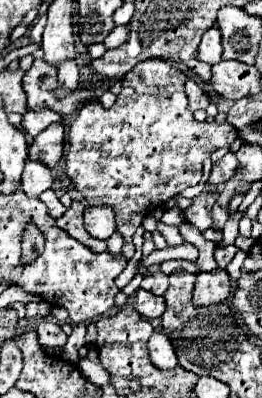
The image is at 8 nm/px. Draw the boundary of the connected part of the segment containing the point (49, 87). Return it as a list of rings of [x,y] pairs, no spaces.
[[[38,59],[34,61],[32,69],[26,71],[22,83],[24,83],[24,91],[28,95],[28,109],[32,109],[32,111],[48,107],[60,115],[70,115],[70,113],[74,113],[74,109],[80,109],[94,97],[92,87],[82,85],[76,91],[72,91],[70,97],[58,99],[54,95],[54,91],[58,87],[56,67],[46,61],[38,61]]]

